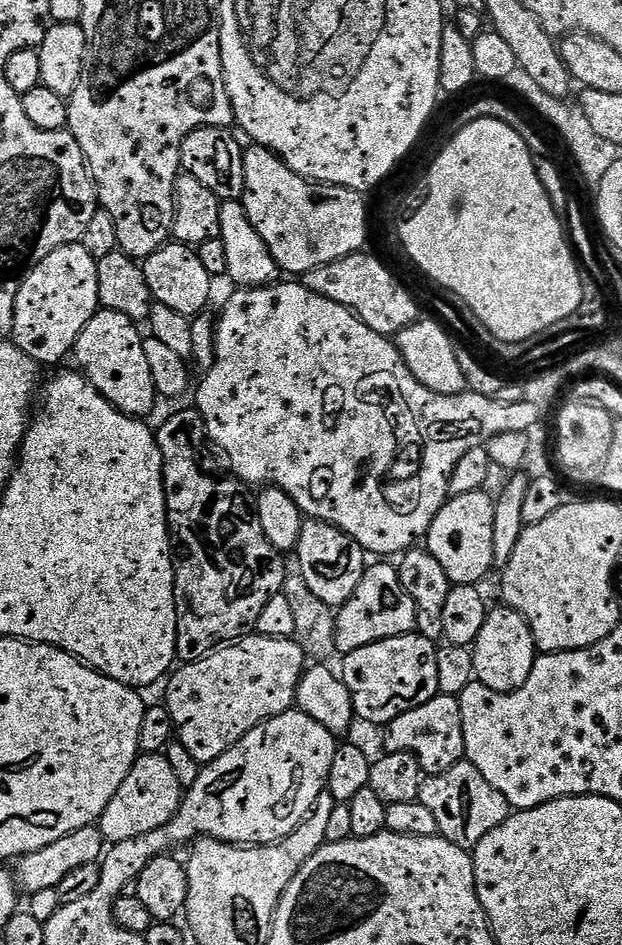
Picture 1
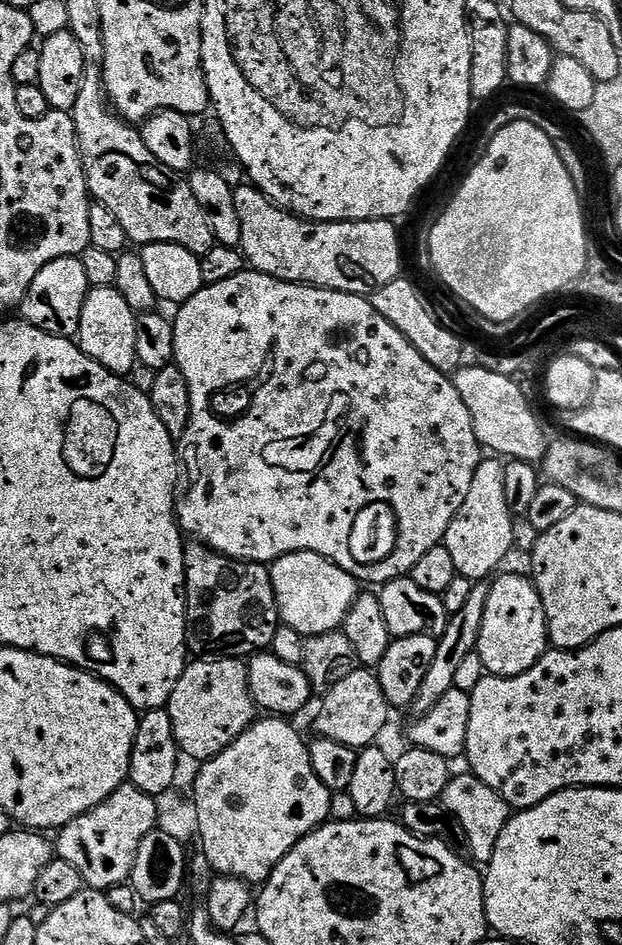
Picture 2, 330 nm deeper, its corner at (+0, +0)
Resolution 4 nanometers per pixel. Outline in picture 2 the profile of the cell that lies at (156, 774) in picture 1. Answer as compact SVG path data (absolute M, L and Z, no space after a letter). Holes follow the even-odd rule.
M125 782L106 798L106 802L59 829L57 836L60 837L55 837L54 852L59 859L75 866L87 887L107 890L118 887L131 877L134 858L138 858L138 846L142 846L142 838L156 827L156 797Z

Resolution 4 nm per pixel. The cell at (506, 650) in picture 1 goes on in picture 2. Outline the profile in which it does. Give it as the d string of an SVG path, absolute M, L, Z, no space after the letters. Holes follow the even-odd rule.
M527 575L500 576L491 581L492 589L486 598L486 614L482 614L482 626L478 634L475 652L482 658L482 666L489 676L517 676L530 666L534 666L549 651L548 623L542 606L542 598L538 594L536 585Z

